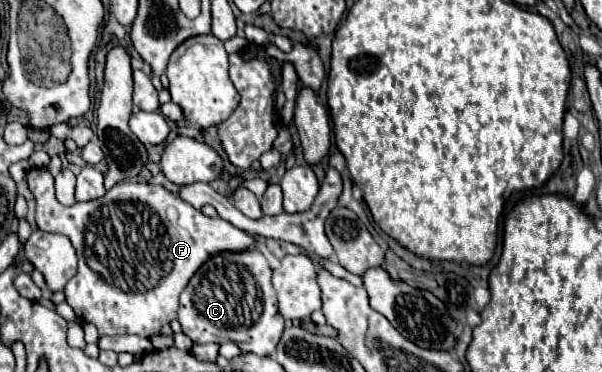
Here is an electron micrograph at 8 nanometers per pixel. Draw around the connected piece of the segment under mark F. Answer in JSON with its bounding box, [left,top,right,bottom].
[26,168,256,338]

